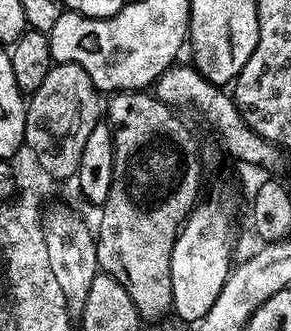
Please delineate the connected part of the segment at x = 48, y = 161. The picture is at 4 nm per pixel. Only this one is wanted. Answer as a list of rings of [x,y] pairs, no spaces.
[[[54,63],[39,90],[28,97],[24,147],[33,151],[38,166],[47,175],[57,180],[76,177],[79,158],[83,158],[83,145],[91,138],[91,130],[95,130],[102,120],[103,96],[91,82],[87,70],[77,64]]]

